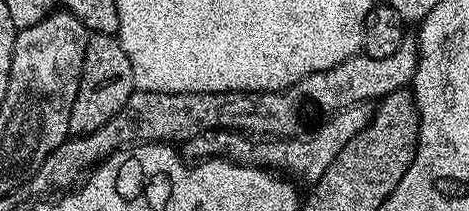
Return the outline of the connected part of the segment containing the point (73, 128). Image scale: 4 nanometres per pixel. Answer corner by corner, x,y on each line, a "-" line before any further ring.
90,35
87,50
83,54
79,94
75,94
75,106
71,106
70,133
75,136
86,136
99,130
99,126
103,126
115,114
119,114
119,110
123,110
123,102
127,102
127,98
131,98
134,91
131,58
127,58
116,36

